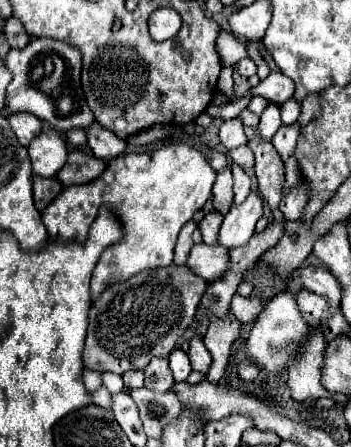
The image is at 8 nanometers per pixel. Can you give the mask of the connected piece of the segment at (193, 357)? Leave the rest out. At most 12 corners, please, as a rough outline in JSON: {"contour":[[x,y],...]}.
{"contour":[[200,334],[190,338],[192,370],[208,372],[212,358]]}

